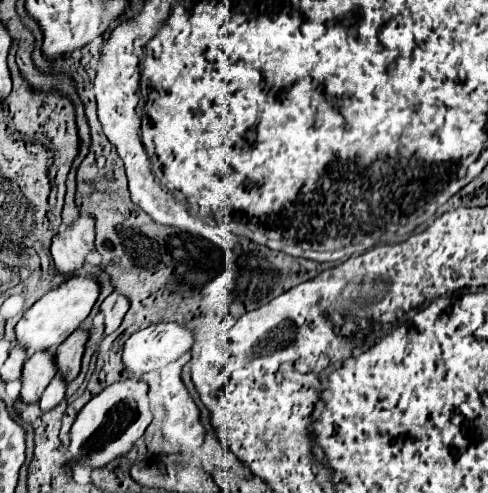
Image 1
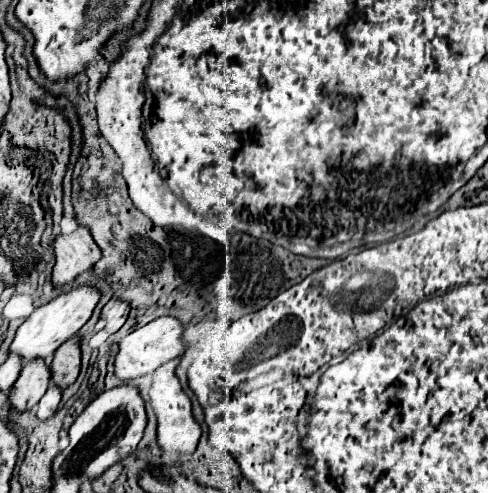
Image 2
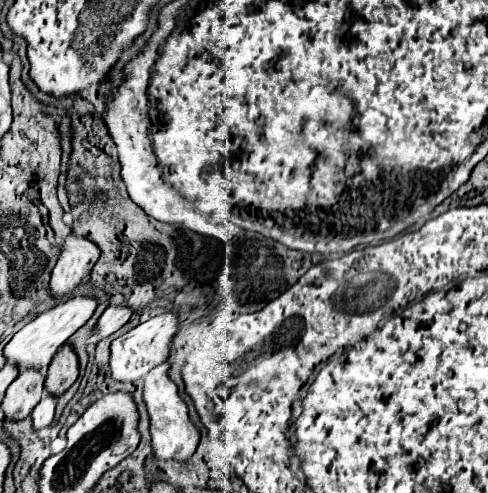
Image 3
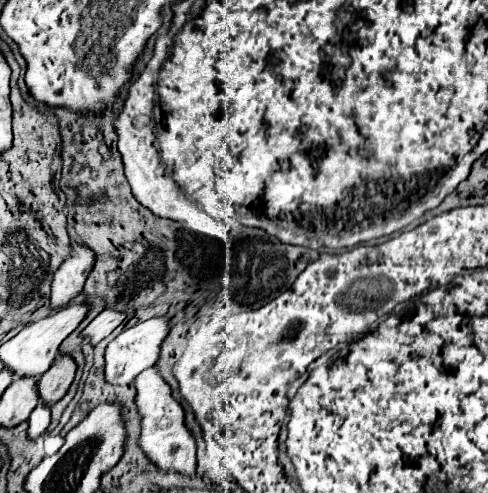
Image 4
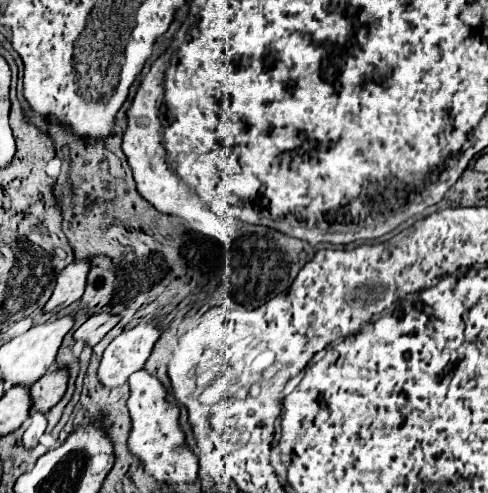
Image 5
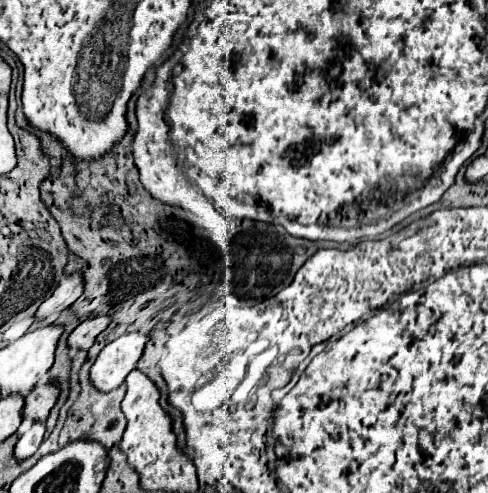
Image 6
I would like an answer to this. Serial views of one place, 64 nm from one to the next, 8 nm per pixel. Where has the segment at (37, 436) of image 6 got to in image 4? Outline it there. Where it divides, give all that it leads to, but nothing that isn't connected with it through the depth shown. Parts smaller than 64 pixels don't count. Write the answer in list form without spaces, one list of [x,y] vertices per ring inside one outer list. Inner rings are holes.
[[[38,404],[32,410],[32,414],[28,418],[28,424],[30,424],[28,436],[32,436],[32,438],[36,438],[42,432],[46,432],[46,428],[50,426],[50,406],[48,404]]]

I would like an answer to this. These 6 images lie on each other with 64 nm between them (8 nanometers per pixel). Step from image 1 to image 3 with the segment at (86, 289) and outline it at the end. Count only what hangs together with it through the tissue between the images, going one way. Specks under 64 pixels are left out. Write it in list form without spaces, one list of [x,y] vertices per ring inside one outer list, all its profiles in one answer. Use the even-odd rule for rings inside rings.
[[[72,296],[72,298],[66,298],[64,302],[58,302],[50,310],[46,310],[46,312],[38,314],[36,318],[32,318],[22,330],[18,330],[12,336],[12,340],[4,348],[6,360],[12,360],[14,364],[18,364],[20,370],[24,370],[24,368],[40,368],[40,370],[46,370],[48,364],[50,364],[50,360],[54,358],[56,350],[80,326],[84,326],[92,318],[96,306],[98,306],[98,300],[92,298],[92,296]]]

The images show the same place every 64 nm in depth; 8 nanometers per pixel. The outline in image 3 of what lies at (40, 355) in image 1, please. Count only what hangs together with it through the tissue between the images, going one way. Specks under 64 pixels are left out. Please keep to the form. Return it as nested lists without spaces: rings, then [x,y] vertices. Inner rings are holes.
[[[26,368],[18,374],[18,378],[8,386],[2,402],[6,418],[22,420],[24,416],[30,416],[44,394],[44,378],[46,376],[34,368]]]

